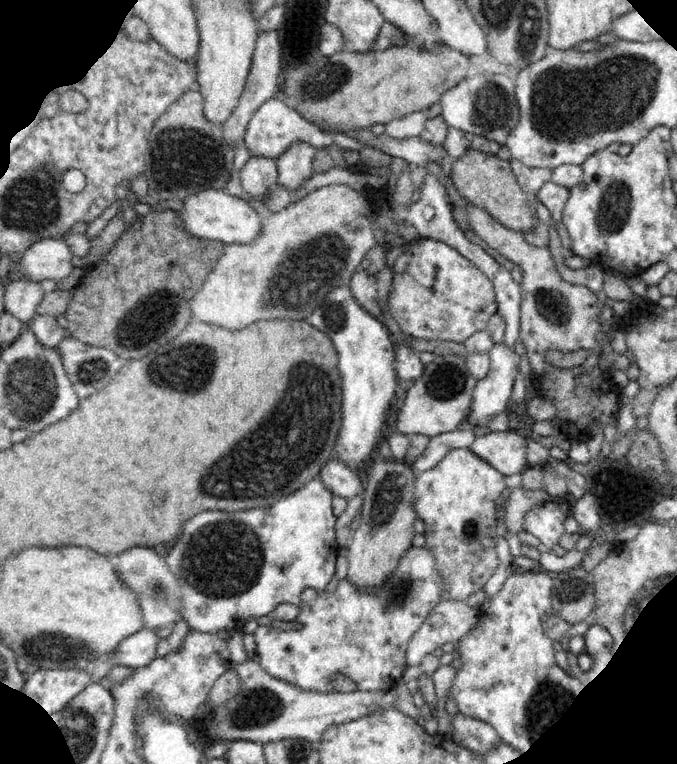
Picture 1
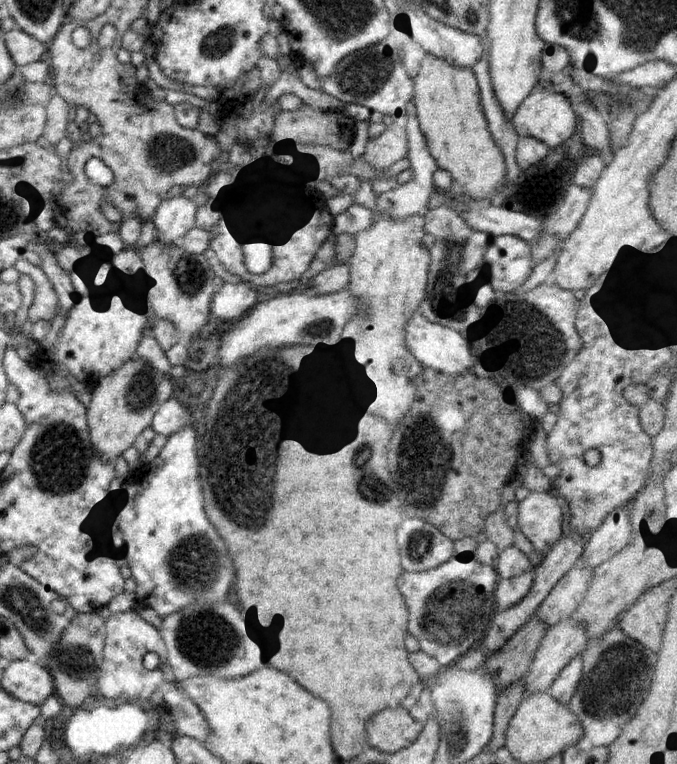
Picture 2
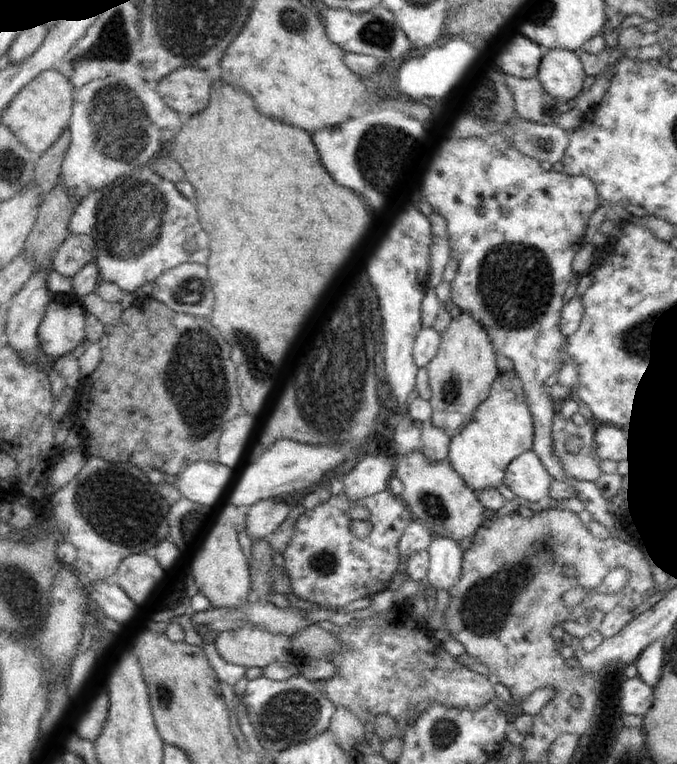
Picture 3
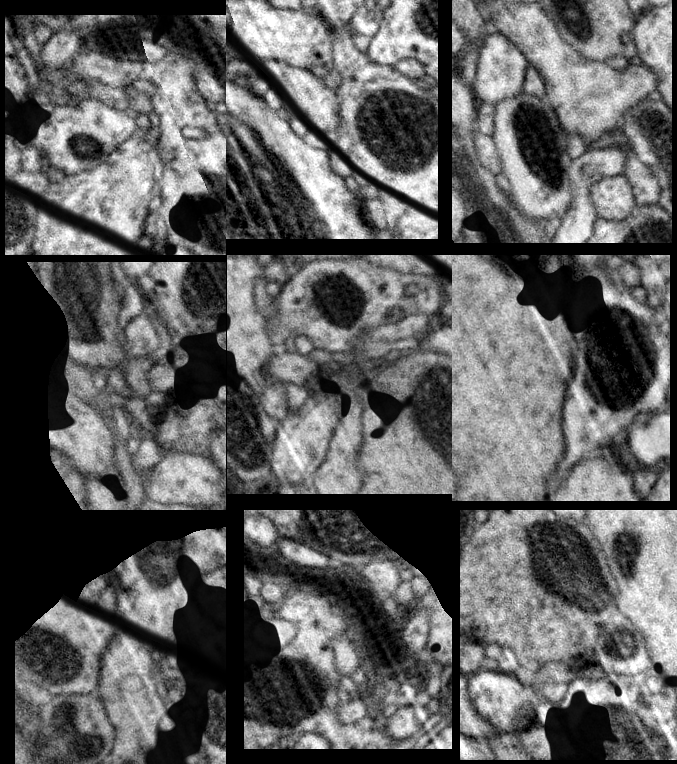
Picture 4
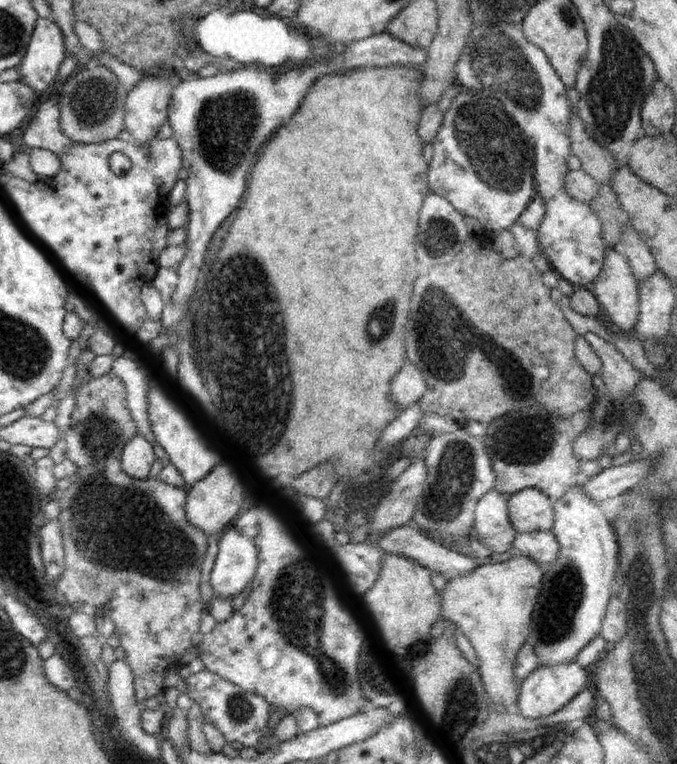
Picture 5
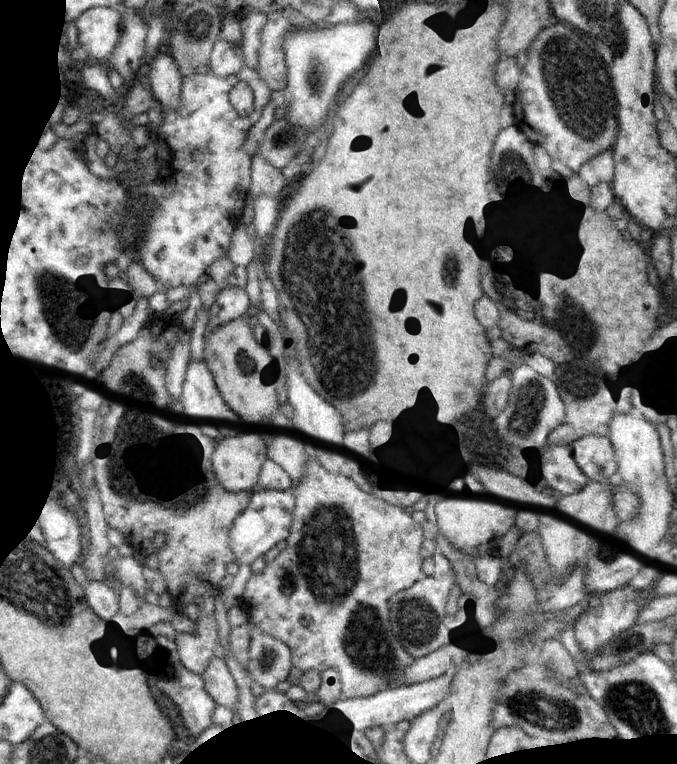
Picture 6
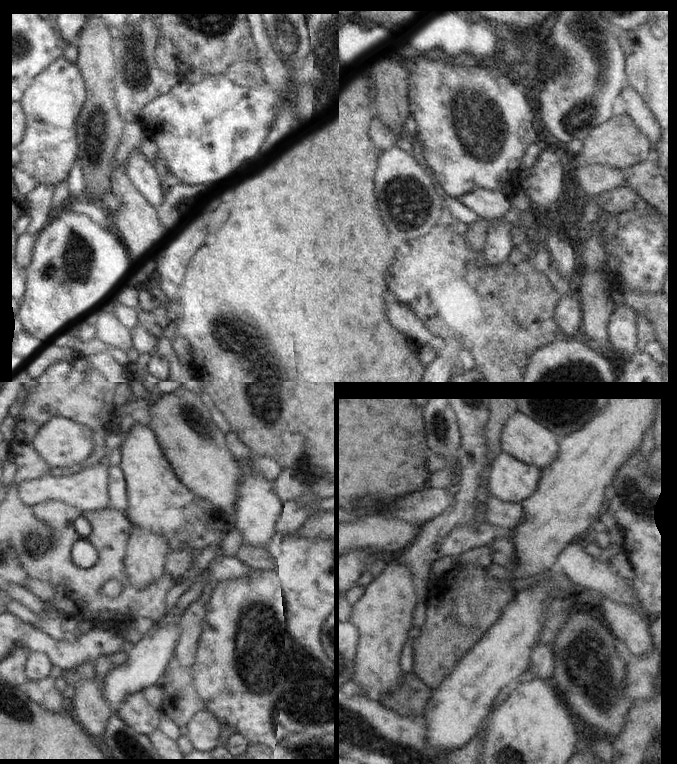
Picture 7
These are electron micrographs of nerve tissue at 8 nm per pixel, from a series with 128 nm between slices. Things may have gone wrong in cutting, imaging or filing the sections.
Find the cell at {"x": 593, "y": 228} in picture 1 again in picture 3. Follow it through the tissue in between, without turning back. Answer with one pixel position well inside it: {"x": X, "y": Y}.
{"x": 447, "y": 746}

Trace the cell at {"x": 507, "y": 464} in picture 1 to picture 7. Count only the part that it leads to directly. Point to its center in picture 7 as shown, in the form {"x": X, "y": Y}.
{"x": 88, "y": 492}

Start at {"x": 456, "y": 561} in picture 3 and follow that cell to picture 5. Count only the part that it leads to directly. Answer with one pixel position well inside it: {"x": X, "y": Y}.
{"x": 236, "y": 565}

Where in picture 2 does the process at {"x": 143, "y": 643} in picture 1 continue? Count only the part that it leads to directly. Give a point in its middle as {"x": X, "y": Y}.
{"x": 189, "y": 720}

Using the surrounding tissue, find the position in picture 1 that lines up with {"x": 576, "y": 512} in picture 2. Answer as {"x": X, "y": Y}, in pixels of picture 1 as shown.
{"x": 30, "y": 227}

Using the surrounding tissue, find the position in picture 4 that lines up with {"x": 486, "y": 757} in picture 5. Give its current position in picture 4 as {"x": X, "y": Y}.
{"x": 85, "y": 748}

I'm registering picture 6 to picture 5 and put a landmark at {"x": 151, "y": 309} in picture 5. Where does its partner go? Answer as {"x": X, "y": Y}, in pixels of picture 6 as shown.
{"x": 242, "y": 243}

